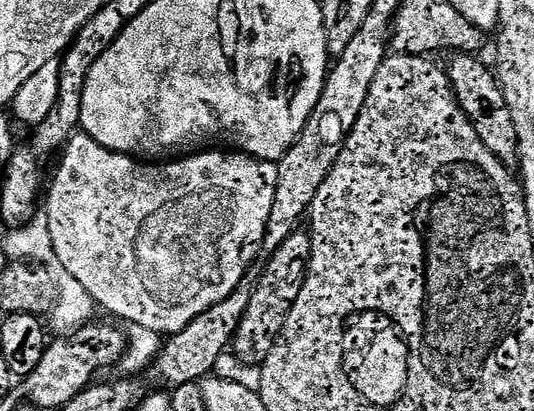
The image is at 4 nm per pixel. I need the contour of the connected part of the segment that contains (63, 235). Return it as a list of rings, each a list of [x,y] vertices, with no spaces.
[[[84,131],[74,132],[69,144],[63,150],[65,159],[57,178],[53,181],[53,190],[49,193],[49,211],[47,218],[54,241],[56,262],[62,265],[68,276],[74,277],[86,288],[93,301],[109,313],[130,321],[130,326],[149,329],[158,335],[172,335],[183,331],[199,315],[203,315],[215,303],[227,299],[236,289],[242,288],[245,276],[249,273],[249,264],[257,257],[265,243],[267,223],[271,219],[271,207],[275,203],[277,190],[277,165],[272,161],[259,161],[256,157],[246,157],[240,151],[198,151],[168,163],[138,163],[128,153],[116,153],[91,139]]]

